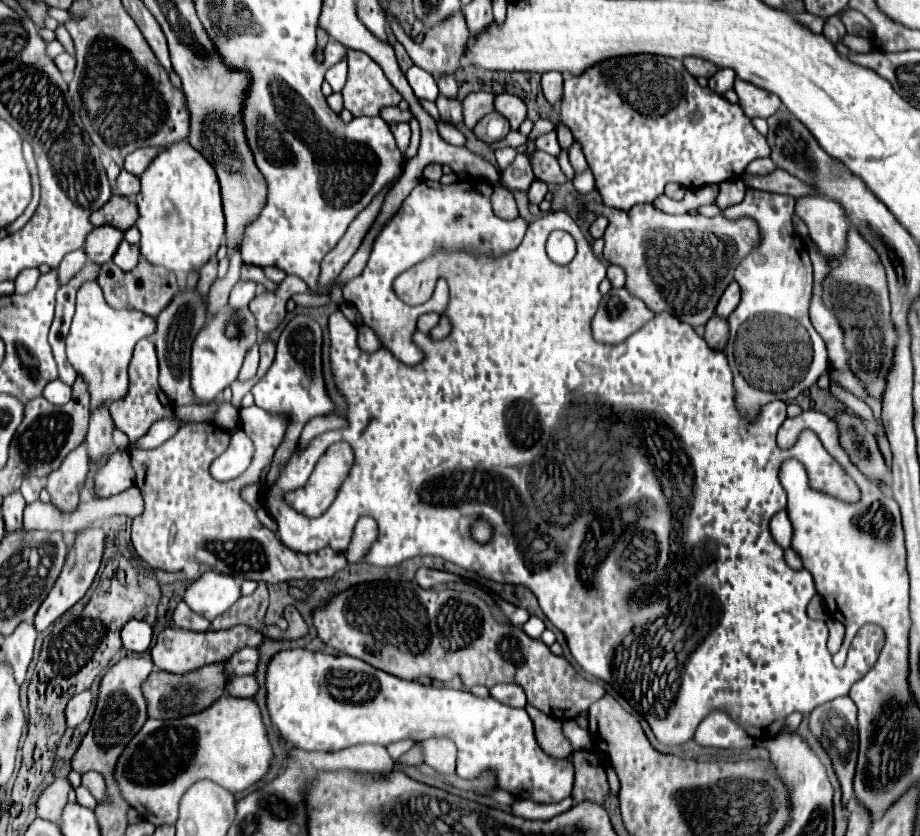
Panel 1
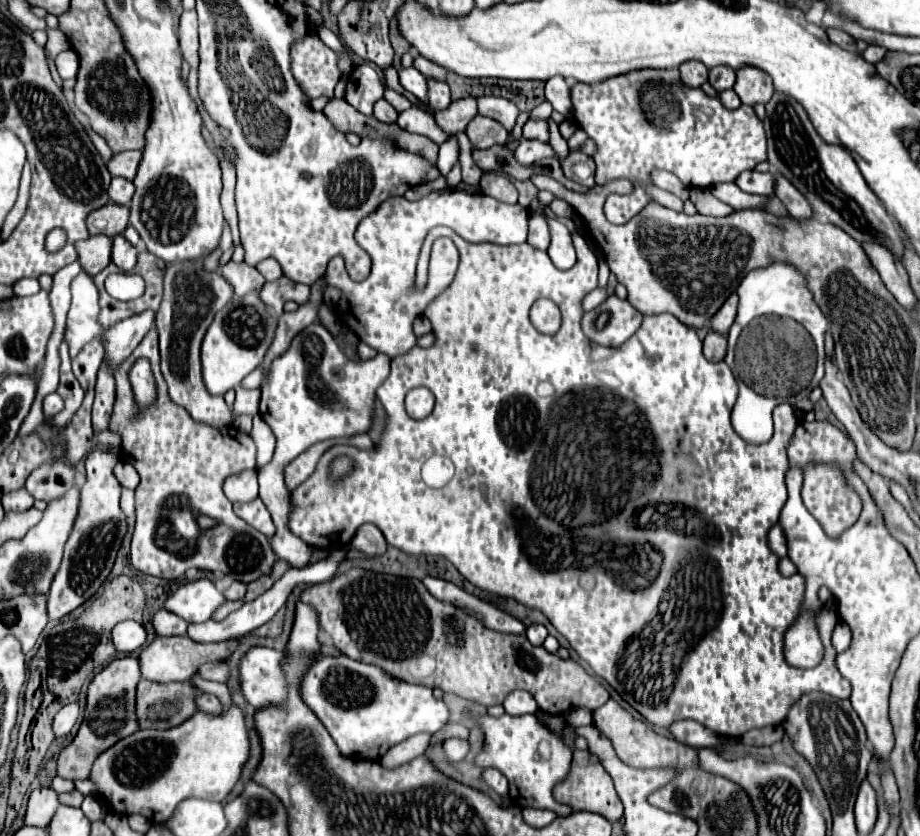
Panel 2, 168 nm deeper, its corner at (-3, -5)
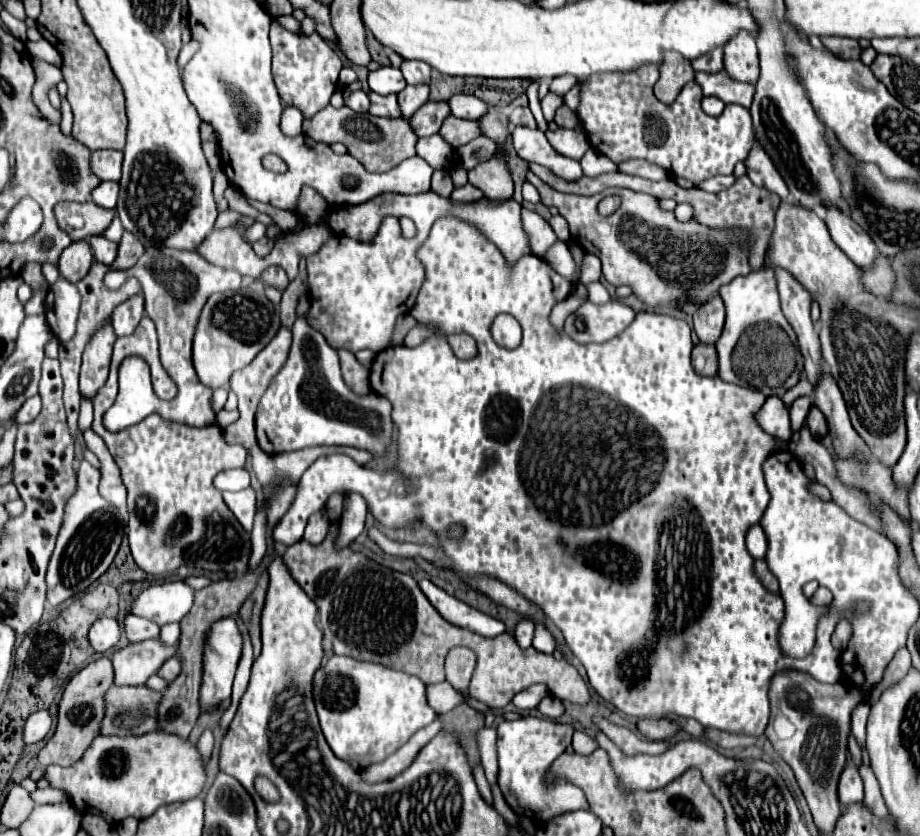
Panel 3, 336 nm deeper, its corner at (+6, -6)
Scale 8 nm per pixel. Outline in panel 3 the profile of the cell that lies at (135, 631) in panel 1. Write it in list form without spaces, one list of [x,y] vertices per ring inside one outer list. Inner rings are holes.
[[[99,618],[89,628],[87,636],[89,636],[89,644],[93,646],[95,652],[107,652],[107,650],[115,648],[115,644],[119,642],[121,628],[115,618]]]

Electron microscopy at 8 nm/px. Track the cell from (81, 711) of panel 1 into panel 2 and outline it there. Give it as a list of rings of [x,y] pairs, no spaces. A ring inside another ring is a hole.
[[[78,703],[64,705],[64,707],[58,711],[58,715],[54,717],[54,723],[52,723],[52,727],[54,727],[54,733],[56,733],[58,737],[62,737],[62,735],[68,735],[68,733],[72,731],[72,727],[74,727],[76,719],[78,719],[78,713],[80,713],[80,707],[78,707]]]

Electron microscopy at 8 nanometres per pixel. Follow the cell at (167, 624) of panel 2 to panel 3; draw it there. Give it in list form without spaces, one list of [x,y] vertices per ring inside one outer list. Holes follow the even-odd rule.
[[[127,614],[125,622],[123,622],[123,632],[127,636],[127,642],[143,642],[149,638],[157,638],[159,626],[155,622],[147,622],[145,618]]]

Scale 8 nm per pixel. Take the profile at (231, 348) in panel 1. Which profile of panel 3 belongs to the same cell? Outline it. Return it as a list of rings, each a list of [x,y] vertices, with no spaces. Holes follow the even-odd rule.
[[[241,288],[237,292],[213,294],[199,316],[193,338],[193,366],[201,382],[213,390],[225,388],[231,374],[247,366],[271,342],[279,328],[279,308],[263,292]]]

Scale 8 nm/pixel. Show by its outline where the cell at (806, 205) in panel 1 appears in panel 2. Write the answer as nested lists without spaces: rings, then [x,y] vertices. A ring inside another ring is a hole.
[[[778,175],[778,199],[786,205],[788,213],[798,219],[798,221],[806,221],[806,219],[812,219],[814,217],[814,211],[810,207],[810,203],[806,201],[806,197],[782,175]]]

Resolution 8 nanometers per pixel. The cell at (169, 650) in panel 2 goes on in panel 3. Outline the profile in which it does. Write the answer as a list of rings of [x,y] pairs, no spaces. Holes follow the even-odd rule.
[[[157,638],[115,650],[111,658],[115,686],[145,684],[145,680],[155,674],[159,666],[171,656],[175,656],[175,648],[163,646]]]

